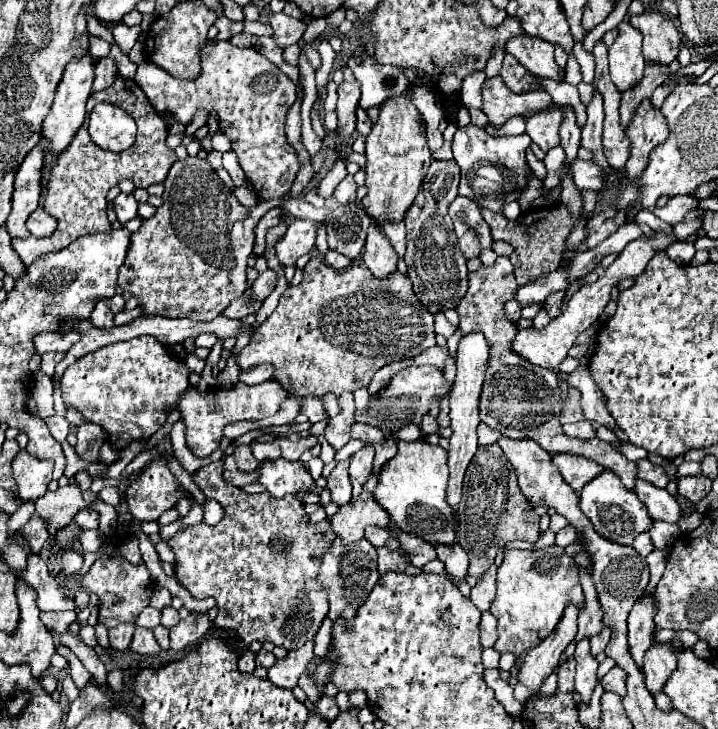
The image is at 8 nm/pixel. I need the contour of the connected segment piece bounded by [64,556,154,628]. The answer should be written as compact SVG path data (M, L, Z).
M98 558L92 568L84 576L70 576L64 584L70 592L84 588L90 594L98 596L98 622L106 628L112 628L122 622L136 622L138 614L150 606L150 596L154 592L154 582L150 580L150 572L144 564L134 566L128 560L118 558Z

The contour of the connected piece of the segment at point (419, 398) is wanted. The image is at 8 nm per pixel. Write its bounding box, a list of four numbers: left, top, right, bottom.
[356,366,450,434]

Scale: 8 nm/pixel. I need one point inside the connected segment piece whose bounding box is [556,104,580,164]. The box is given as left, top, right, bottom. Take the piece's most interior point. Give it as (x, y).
(570, 133)

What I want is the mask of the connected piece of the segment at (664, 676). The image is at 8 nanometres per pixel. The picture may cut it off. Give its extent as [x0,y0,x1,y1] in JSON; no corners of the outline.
[644,644,676,694]

